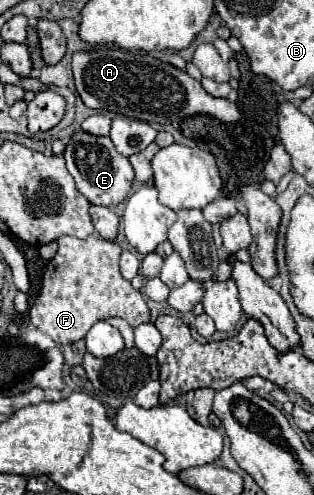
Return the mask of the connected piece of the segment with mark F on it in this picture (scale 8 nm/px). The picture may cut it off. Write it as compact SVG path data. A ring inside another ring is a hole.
M90 234L84 240L60 236L58 252L44 270L40 296L30 308L32 326L48 334L56 344L70 344L82 340L92 324L108 316L120 316L134 328L148 322L150 310L144 296L120 274L120 252L122 248L116 242L108 242L98 234Z

